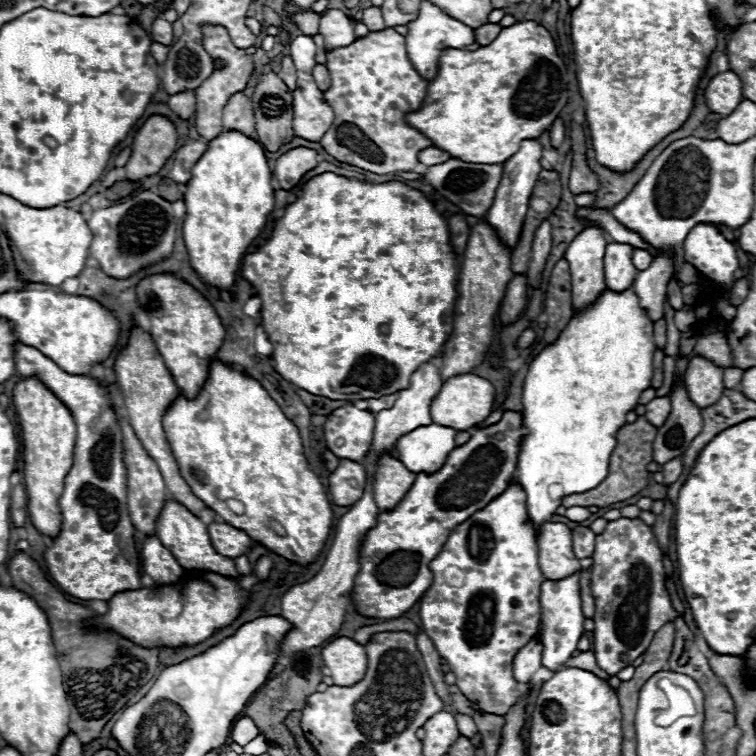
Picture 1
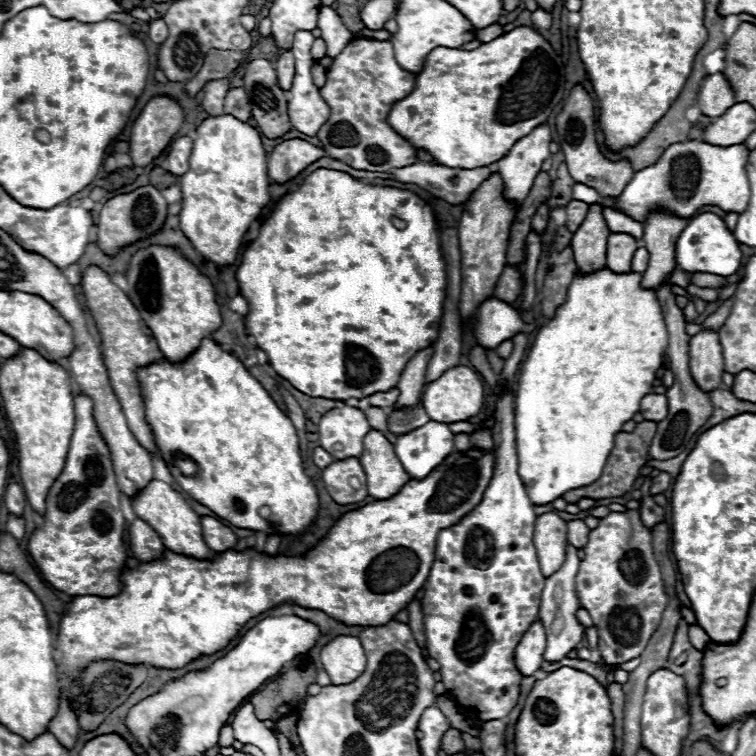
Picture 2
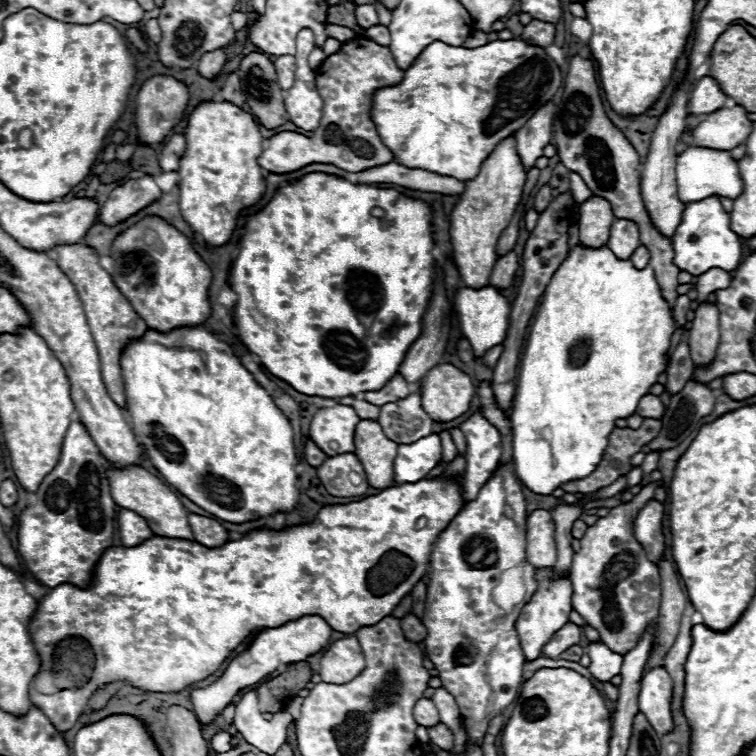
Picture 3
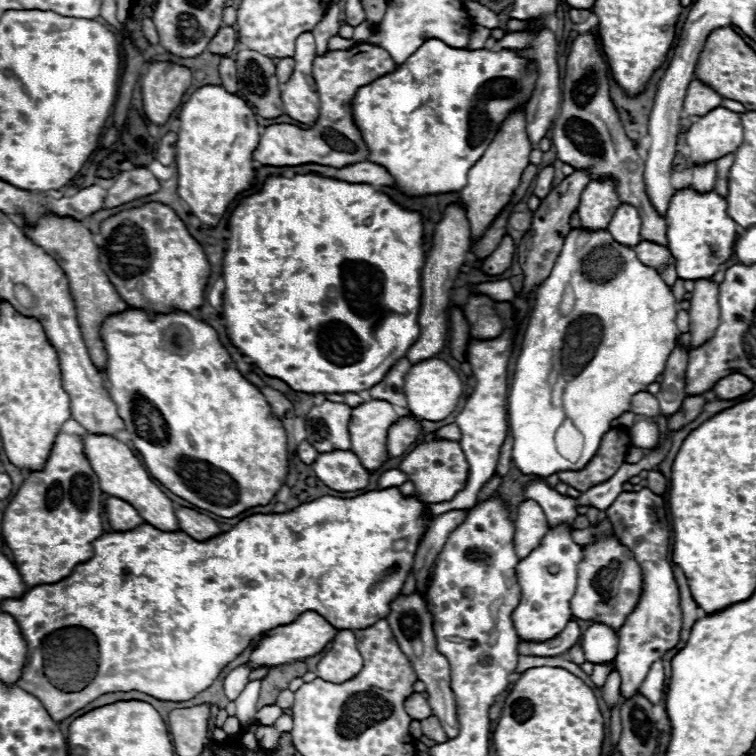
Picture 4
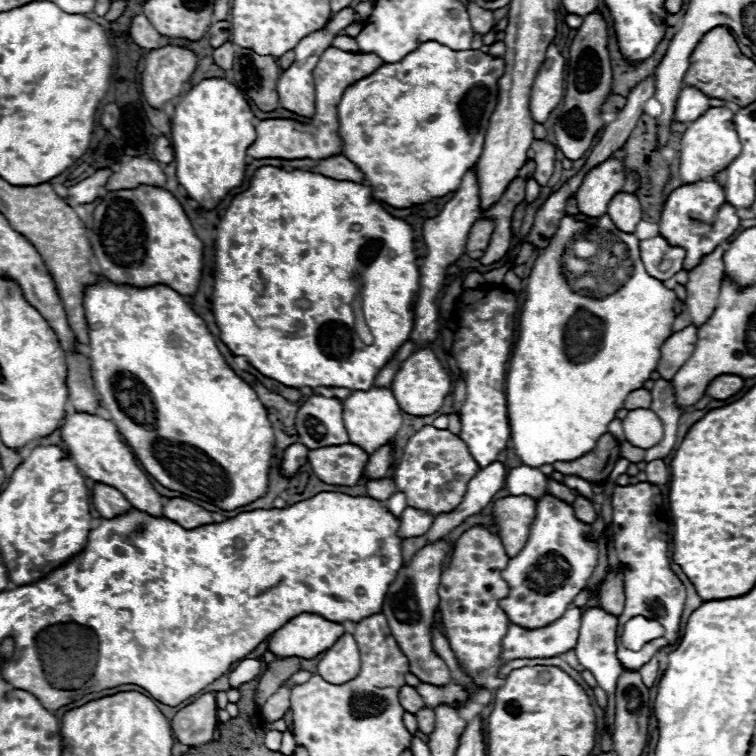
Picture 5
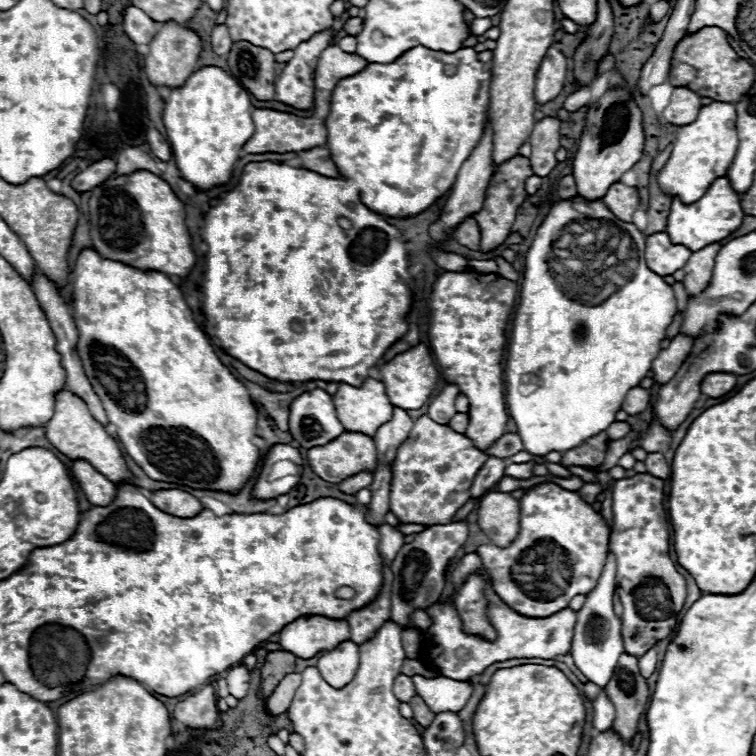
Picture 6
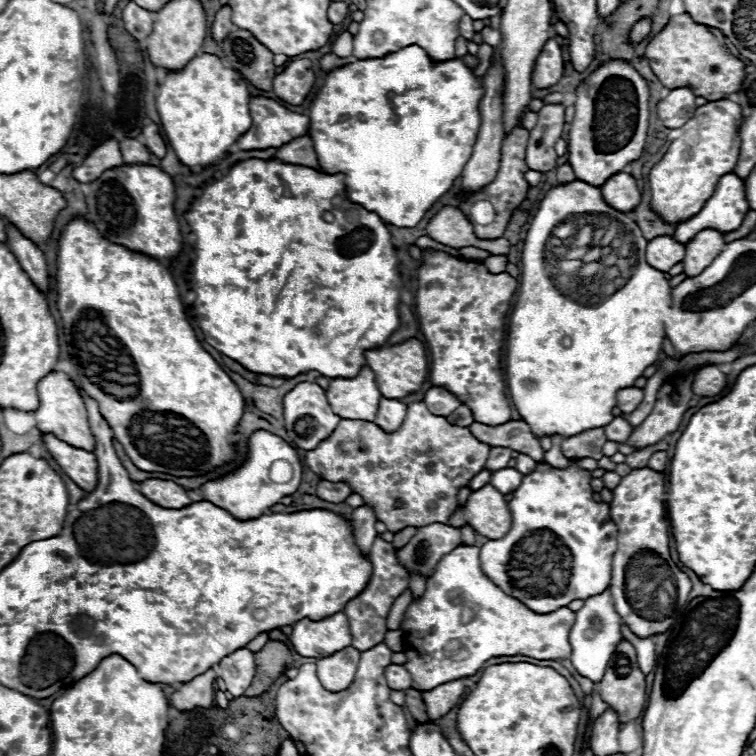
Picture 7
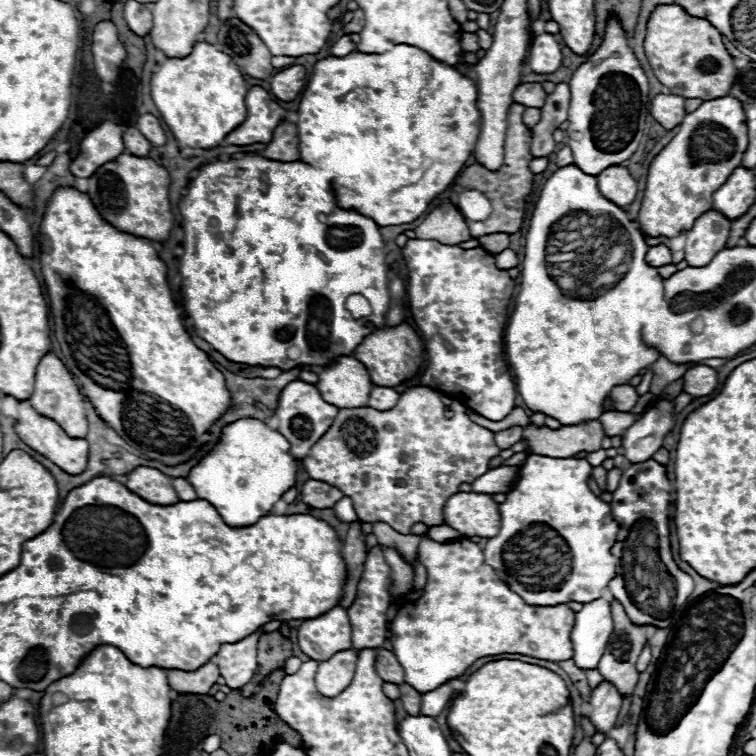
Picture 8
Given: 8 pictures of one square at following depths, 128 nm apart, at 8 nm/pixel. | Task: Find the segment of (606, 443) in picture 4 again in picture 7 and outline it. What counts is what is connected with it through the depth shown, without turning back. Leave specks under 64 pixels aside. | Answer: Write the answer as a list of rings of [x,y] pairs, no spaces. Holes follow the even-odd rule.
[[[594,428],[592,432],[582,432],[580,436],[572,436],[568,440],[562,440],[562,452],[570,460],[580,458],[602,458],[602,444],[608,438],[604,436],[604,428]]]

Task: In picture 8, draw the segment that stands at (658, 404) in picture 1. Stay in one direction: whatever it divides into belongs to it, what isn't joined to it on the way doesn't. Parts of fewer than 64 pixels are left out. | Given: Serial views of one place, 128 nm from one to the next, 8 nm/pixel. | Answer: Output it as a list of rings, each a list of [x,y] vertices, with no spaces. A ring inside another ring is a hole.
[[[624,384],[624,386],[616,386],[616,388],[612,390],[610,398],[612,398],[612,404],[614,404],[616,410],[620,410],[620,412],[630,412],[630,410],[636,406],[636,402],[638,402],[640,396],[638,396],[638,392],[636,392],[634,386]]]

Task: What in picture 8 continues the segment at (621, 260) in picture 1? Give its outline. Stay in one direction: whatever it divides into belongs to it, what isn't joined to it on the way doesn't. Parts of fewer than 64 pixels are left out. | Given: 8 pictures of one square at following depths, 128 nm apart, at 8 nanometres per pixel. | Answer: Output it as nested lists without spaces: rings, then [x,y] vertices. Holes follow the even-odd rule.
[[[622,166],[606,168],[598,176],[598,184],[600,184],[600,192],[604,192],[604,198],[612,200],[614,204],[620,204],[620,208],[632,204],[638,194],[638,182]]]

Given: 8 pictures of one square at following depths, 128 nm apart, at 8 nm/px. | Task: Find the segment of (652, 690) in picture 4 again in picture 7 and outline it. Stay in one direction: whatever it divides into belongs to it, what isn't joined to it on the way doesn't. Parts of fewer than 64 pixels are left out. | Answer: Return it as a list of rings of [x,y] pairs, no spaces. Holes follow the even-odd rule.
[[[622,624],[621,633],[634,648],[636,648],[636,654],[638,654],[638,666],[644,674],[650,674],[654,668],[656,668],[656,650],[654,650],[654,642],[652,638],[636,638],[632,636],[632,632],[628,630],[626,624]]]

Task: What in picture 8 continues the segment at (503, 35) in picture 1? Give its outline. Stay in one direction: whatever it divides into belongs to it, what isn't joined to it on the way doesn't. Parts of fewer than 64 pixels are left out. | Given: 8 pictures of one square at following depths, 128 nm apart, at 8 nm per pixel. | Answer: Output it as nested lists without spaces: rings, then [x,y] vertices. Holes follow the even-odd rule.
[[[396,44],[384,54],[350,52],[344,58],[326,58],[314,64],[314,72],[298,106],[300,160],[334,172],[336,200],[340,208],[354,208],[378,226],[414,222],[468,162],[482,124],[476,108],[476,84],[448,64],[440,64],[416,46]]]

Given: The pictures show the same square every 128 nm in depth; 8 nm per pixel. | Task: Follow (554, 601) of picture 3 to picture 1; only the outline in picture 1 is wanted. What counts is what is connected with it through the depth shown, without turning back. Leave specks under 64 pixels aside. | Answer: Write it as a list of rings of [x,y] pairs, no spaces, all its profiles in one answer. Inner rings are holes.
[[[530,640],[516,656],[514,656],[514,666],[512,672],[518,682],[530,682],[532,674],[542,666],[542,642]]]

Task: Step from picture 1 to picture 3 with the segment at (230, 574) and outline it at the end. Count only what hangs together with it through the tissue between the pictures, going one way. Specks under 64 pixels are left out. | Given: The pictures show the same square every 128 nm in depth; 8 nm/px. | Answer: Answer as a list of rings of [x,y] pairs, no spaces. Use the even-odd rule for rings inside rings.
[[[108,464],[108,470],[110,470],[110,480],[112,480],[112,498],[116,500],[116,504],[120,508],[126,508],[126,510],[132,510],[132,512],[144,516],[156,536],[182,538],[182,540],[196,542],[192,536],[192,528],[188,524],[190,512],[184,508],[180,498],[158,476],[150,474],[148,470],[144,470],[140,466],[128,468],[128,470],[114,470]]]

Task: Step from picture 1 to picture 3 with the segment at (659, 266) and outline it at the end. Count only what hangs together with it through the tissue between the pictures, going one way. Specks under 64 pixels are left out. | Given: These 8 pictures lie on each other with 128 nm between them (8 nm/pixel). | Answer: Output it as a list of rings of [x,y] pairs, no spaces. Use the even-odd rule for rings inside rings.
[[[680,90],[674,94],[672,98],[672,104],[668,108],[668,112],[660,118],[660,124],[654,132],[654,138],[652,138],[652,148],[650,148],[650,154],[646,158],[646,164],[644,164],[644,174],[642,174],[642,182],[640,182],[640,190],[642,190],[642,200],[644,200],[644,206],[648,210],[648,216],[652,220],[652,224],[656,226],[656,230],[666,236],[666,238],[672,238],[674,236],[674,230],[680,226],[682,222],[682,214],[684,214],[684,204],[678,200],[676,196],[676,178],[674,178],[674,164],[676,164],[676,142],[680,138],[680,134],[684,132],[686,128],[686,122],[684,122],[684,112],[686,112],[686,90]]]

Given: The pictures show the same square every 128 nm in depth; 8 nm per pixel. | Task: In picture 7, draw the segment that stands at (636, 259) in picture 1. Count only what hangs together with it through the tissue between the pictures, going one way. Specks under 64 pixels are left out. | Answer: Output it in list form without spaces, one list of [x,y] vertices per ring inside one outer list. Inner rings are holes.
[[[656,236],[654,240],[648,242],[646,248],[646,262],[660,272],[668,272],[674,264],[682,262],[684,256],[686,256],[686,246],[678,244],[670,236]]]

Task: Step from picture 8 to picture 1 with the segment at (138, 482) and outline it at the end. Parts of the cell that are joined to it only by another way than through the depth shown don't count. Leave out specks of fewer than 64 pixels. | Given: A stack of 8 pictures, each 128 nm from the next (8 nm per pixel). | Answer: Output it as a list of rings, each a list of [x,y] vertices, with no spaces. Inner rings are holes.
[[[210,524],[208,526],[208,534],[210,534],[210,540],[212,540],[212,546],[222,554],[222,556],[228,556],[228,558],[238,558],[242,554],[246,554],[254,540],[238,530],[238,528],[232,528],[230,524]]]

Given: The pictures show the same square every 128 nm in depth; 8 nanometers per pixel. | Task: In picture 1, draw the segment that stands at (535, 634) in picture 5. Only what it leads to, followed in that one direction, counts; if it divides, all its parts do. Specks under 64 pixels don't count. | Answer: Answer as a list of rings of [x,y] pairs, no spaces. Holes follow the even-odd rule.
[[[578,572],[564,580],[546,580],[542,582],[542,624],[544,624],[544,636],[542,636],[542,666],[548,670],[560,670],[560,666],[572,656],[576,650],[576,644],[580,636],[584,634],[584,614],[582,614],[582,600],[580,600],[580,588],[578,588]]]

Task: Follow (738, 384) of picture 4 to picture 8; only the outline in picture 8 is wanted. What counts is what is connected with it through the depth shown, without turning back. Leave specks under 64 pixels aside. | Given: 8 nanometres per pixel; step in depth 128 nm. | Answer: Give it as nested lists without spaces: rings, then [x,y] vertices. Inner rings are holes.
[[[694,366],[684,374],[684,392],[708,396],[718,388],[718,372],[710,366]]]

